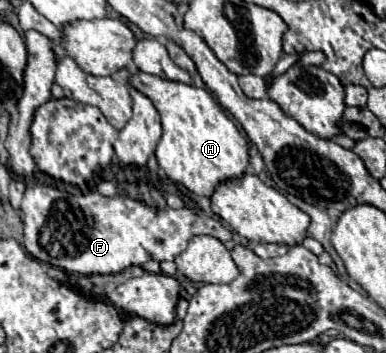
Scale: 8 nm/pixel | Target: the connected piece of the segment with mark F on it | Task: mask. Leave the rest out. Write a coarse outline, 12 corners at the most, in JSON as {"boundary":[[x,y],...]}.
{"boundary":[[25,189],[25,249],[69,273],[175,261],[217,219]]}

